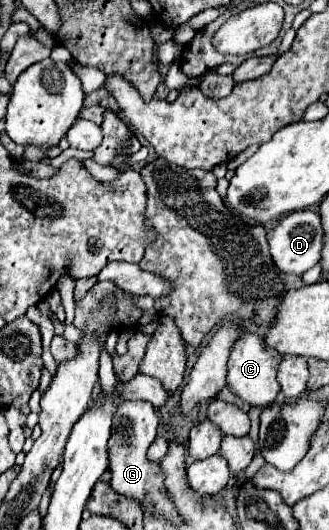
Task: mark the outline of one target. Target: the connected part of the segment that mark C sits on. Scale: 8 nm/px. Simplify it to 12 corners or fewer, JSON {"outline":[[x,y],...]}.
{"outline":[[260,336],[232,346],[226,382],[250,406],[270,406],[282,354]]}

